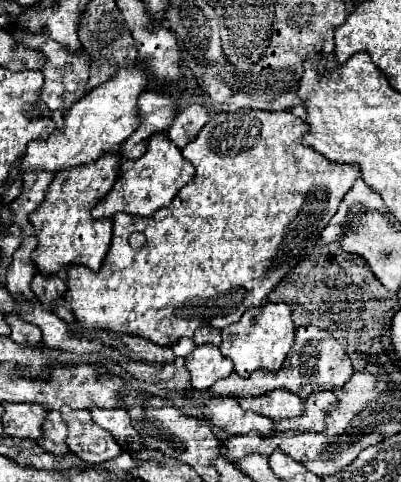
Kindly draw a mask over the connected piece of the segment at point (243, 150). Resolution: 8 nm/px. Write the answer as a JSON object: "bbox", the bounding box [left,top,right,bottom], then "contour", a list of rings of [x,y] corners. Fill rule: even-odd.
{"bbox":[64,108,360,346],"contour":[[[230,108],[224,114],[210,114],[212,118],[206,122],[206,126],[200,130],[200,134],[194,138],[194,142],[186,144],[182,148],[182,156],[192,162],[192,166],[196,168],[196,180],[190,180],[190,184],[186,184],[176,198],[172,200],[170,206],[158,210],[154,216],[150,218],[142,218],[142,216],[130,216],[130,214],[116,214],[114,216],[114,234],[112,234],[112,242],[108,248],[108,254],[102,262],[102,268],[92,272],[90,268],[72,264],[68,266],[68,290],[64,294],[64,304],[72,310],[76,324],[80,326],[80,330],[112,330],[112,332],[124,332],[124,334],[132,334],[132,336],[142,336],[158,346],[172,346],[178,342],[178,338],[188,336],[192,338],[196,328],[200,326],[214,326],[218,330],[230,326],[232,322],[238,322],[238,318],[242,318],[242,314],[254,306],[262,306],[262,298],[266,298],[276,284],[304,258],[312,252],[312,248],[316,246],[320,232],[326,228],[326,224],[330,222],[330,218],[334,216],[334,204],[340,204],[344,194],[352,188],[352,184],[358,178],[360,168],[354,164],[340,164],[340,162],[332,162],[328,158],[324,158],[322,154],[318,154],[316,150],[308,148],[302,144],[302,138],[308,132],[308,124],[304,120],[300,120],[298,116],[290,114],[290,112],[274,112],[274,114],[264,114],[258,110],[242,110],[242,108]],[[132,232],[142,232],[146,236],[146,244],[140,250],[134,250],[128,244],[128,236]]]}

